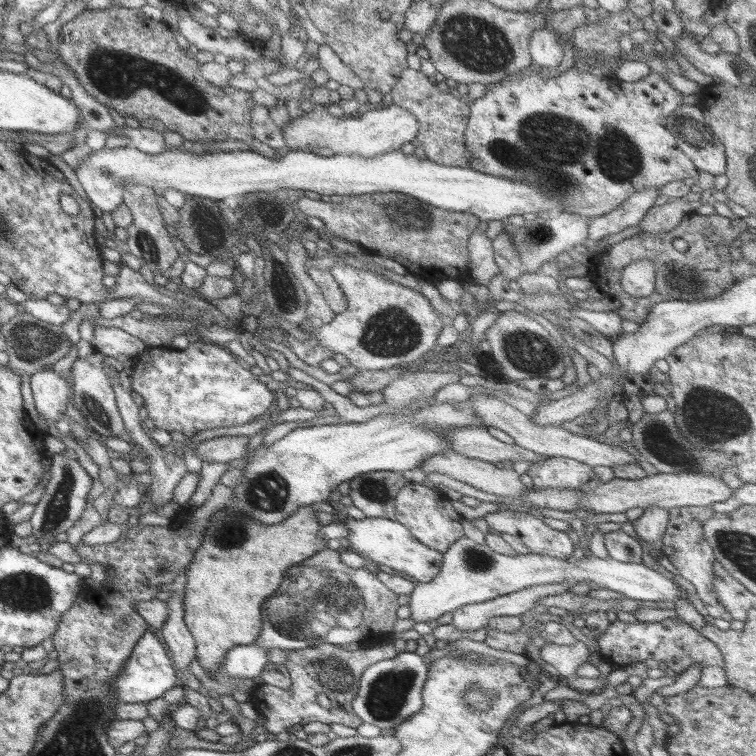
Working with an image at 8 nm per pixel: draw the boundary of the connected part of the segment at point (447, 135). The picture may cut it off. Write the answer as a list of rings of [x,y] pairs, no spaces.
[[[409,67],[401,73],[390,94],[394,105],[406,109],[418,121],[420,130],[415,138],[418,140],[418,151],[422,157],[442,166],[469,166],[471,154],[465,143],[465,131],[470,117],[467,100],[441,92],[421,71]]]

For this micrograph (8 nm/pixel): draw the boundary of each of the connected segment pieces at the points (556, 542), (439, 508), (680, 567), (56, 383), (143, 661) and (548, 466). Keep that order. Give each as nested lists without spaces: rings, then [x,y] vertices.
[[[499,509],[484,515],[490,532],[510,534],[520,539],[529,553],[550,556],[558,560],[571,560],[574,544],[565,532],[550,528],[533,515]]]
[[[408,482],[395,498],[395,522],[400,522],[424,546],[444,553],[452,543],[465,537],[462,528],[464,516],[453,513],[451,500],[437,486],[431,489],[422,483]]]
[[[682,507],[669,510],[669,522],[662,537],[663,555],[673,564],[678,575],[694,585],[698,598],[706,606],[706,614],[714,619],[732,621],[731,615],[720,605],[714,593],[714,562],[716,558],[706,542],[703,526],[712,516],[712,507]]]
[[[44,369],[35,372],[30,382],[38,414],[50,422],[62,419],[72,396],[66,377],[62,377],[53,369]]]
[[[148,630],[144,633],[144,636],[133,648],[128,663],[122,667],[122,673],[112,681],[112,685],[113,693],[117,696],[119,702],[126,704],[146,704],[161,697],[166,690],[179,686],[172,660],[158,636]]]
[[[544,457],[540,462],[532,463],[527,471],[538,488],[579,489],[588,480],[596,476],[593,468],[571,458]]]

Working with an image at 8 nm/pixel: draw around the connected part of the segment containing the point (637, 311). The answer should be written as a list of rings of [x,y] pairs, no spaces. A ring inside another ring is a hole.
[[[716,213],[708,216],[690,214],[670,232],[663,232],[658,236],[641,232],[622,239],[620,243],[610,245],[600,253],[592,254],[587,264],[588,275],[590,280],[600,288],[602,294],[620,301],[617,313],[624,321],[637,322],[641,325],[658,302],[668,299],[706,300],[716,298],[728,290],[735,283],[731,269],[734,260],[729,248],[732,246],[732,241],[749,228],[740,217],[732,220]],[[676,238],[682,238],[688,242],[689,247],[686,251],[680,252],[674,248],[672,241]],[[637,260],[649,260],[655,268],[655,289],[646,298],[630,296],[624,292],[621,285],[621,270]]]

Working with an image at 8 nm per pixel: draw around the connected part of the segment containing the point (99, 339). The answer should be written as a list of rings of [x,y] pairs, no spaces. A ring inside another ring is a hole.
[[[94,328],[92,344],[94,352],[103,354],[105,357],[112,356],[116,359],[125,360],[127,363],[134,355],[141,353],[147,346],[138,338],[127,334],[118,328]]]

